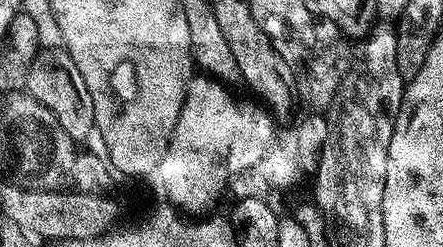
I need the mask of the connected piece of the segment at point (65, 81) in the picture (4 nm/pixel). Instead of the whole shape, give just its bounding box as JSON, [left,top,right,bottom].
[25,48,95,143]

